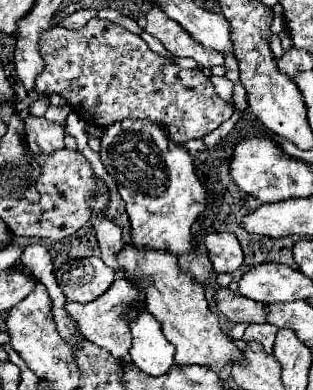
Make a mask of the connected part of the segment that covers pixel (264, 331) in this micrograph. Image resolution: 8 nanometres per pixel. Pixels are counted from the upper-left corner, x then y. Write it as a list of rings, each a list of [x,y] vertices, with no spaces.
[[[263,323],[263,325],[247,325],[243,341],[259,341],[267,353],[273,351],[273,341],[277,335],[277,327]]]

